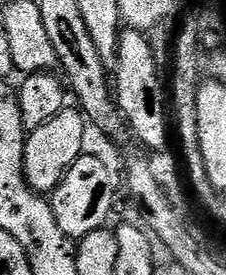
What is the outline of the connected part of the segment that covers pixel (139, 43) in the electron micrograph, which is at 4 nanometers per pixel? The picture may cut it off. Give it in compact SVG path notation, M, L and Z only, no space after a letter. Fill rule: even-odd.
M133 28L123 29L118 37L118 78L116 74L116 101L118 109L121 110L123 119L127 123L134 125L136 133L142 137L142 142L146 146L151 146L154 150L162 150L166 146L166 104L168 108L168 94L162 91L162 78L158 75L158 62L154 59L154 50L150 47L150 42L145 33Z

